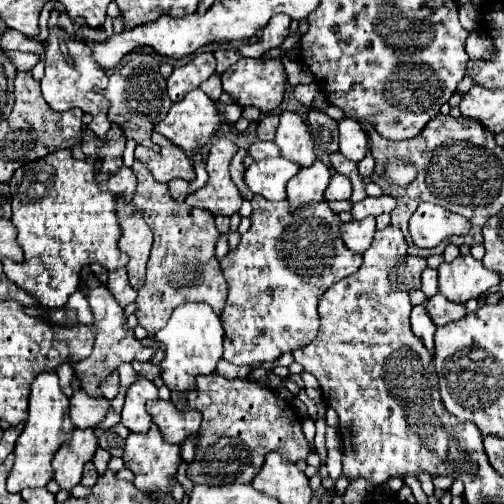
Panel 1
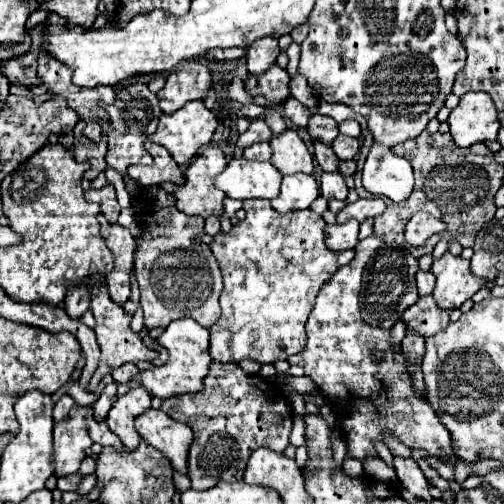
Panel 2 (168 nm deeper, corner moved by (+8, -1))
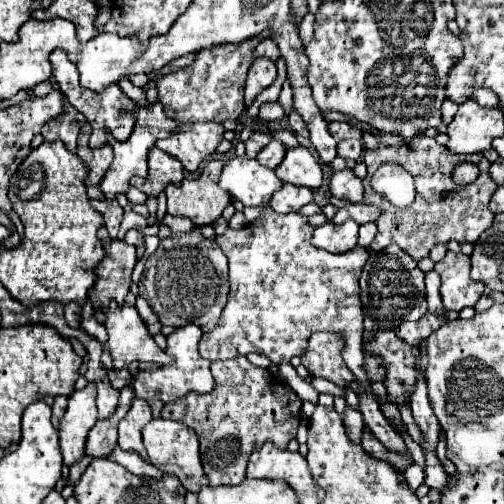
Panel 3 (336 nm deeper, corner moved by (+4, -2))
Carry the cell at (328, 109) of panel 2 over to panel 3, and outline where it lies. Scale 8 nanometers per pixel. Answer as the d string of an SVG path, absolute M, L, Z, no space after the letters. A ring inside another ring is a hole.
M420 138L410 140L400 146L384 146L380 144L378 150L366 150L364 162L368 168L378 168L384 160L392 160L398 166L404 166L416 182L416 200L408 208L394 208L386 198L380 198L378 192L372 192L370 188L370 174L364 178L364 204L374 204L382 210L380 218L376 220L378 234L370 244L372 252L382 252L390 244L398 244L406 254L410 254L414 260L420 260L428 256L428 252L436 244L448 244L450 240L456 240L460 244L464 242L476 242L480 234L492 226L494 214L488 210L488 200L492 198L492 192L496 190L496 184L492 184L492 178L488 176L490 162L484 158L484 154L454 154L446 146L436 144L434 138ZM460 162L472 162L480 168L480 176L470 186L456 186L452 182L452 170Z

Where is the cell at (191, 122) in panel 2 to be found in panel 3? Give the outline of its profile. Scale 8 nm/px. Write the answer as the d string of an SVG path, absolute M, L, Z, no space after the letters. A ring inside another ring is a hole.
M188 122L182 132L158 140L156 146L180 160L188 172L196 172L200 164L216 152L222 136L224 128L218 122Z

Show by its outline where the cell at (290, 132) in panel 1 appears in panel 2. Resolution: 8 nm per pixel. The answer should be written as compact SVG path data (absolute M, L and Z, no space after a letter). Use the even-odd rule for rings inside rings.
M286 129L284 133L276 135L270 139L270 147L272 147L272 165L280 169L282 175L288 173L312 173L314 163L312 163L312 155L306 147L306 143L302 141L302 137L294 131L294 129Z

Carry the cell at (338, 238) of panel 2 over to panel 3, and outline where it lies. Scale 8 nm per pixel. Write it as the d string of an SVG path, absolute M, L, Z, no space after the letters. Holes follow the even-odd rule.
M346 220L340 226L326 222L314 230L312 246L332 254L342 254L352 250L356 246L356 240L358 240L358 224L354 220Z

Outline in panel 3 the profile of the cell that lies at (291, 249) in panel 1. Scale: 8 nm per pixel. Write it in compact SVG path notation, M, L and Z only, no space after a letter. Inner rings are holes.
M266 206L262 218L256 222L240 230L228 228L222 236L216 236L216 244L230 262L230 292L216 328L202 334L198 352L206 360L230 360L258 352L268 356L274 364L282 364L290 362L294 356L302 356L314 332L340 334L344 340L344 362L360 384L358 402L364 424L386 448L406 454L404 440L380 412L372 384L364 372L364 314L358 280L370 252L364 246L356 246L344 254L312 248L312 232L314 228L308 224L306 216L282 216Z

